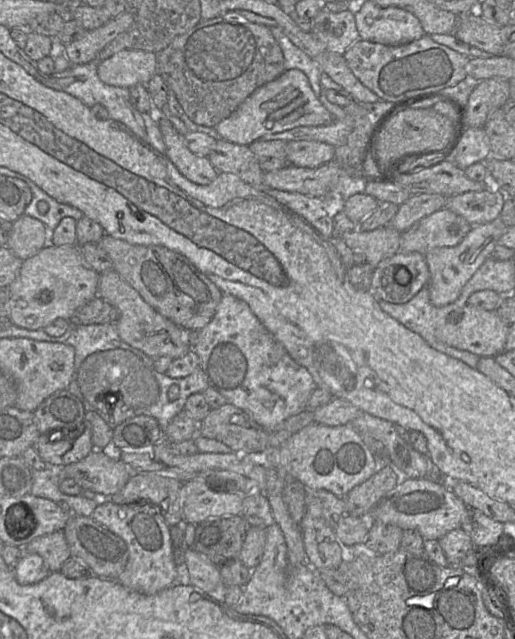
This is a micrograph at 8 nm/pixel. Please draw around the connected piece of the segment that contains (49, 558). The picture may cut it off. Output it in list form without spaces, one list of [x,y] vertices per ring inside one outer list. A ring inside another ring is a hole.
[[[63,530],[37,537],[24,547],[24,552],[39,554],[50,572],[58,572],[71,557]]]

